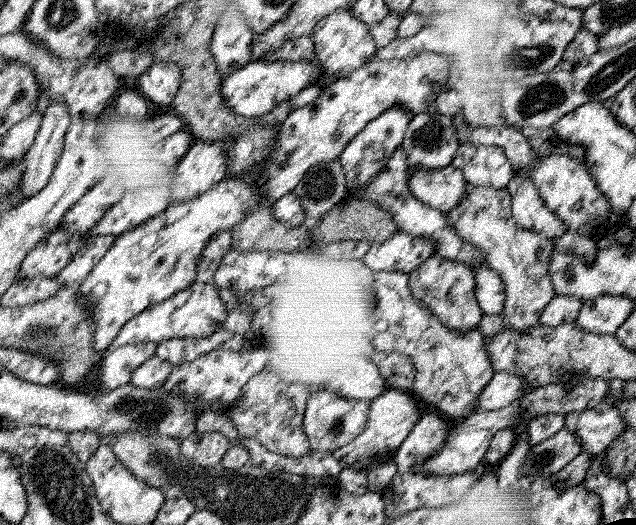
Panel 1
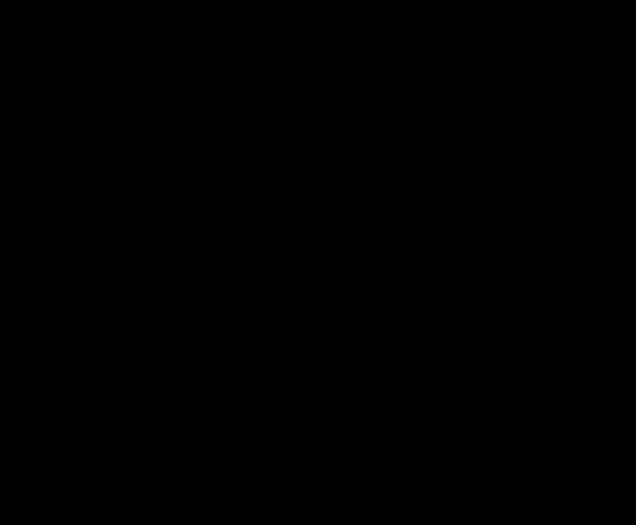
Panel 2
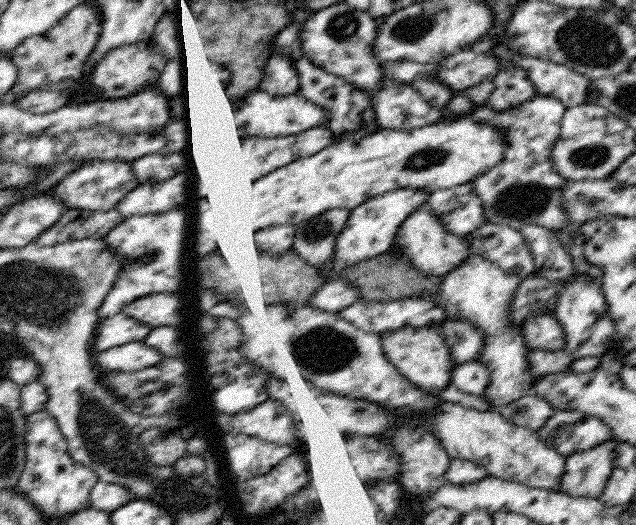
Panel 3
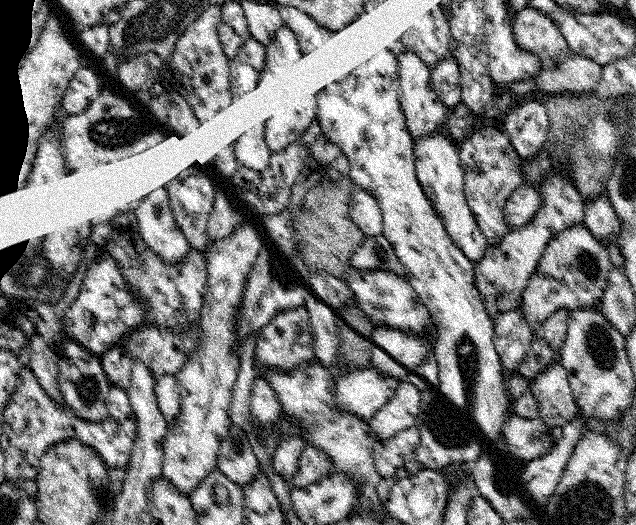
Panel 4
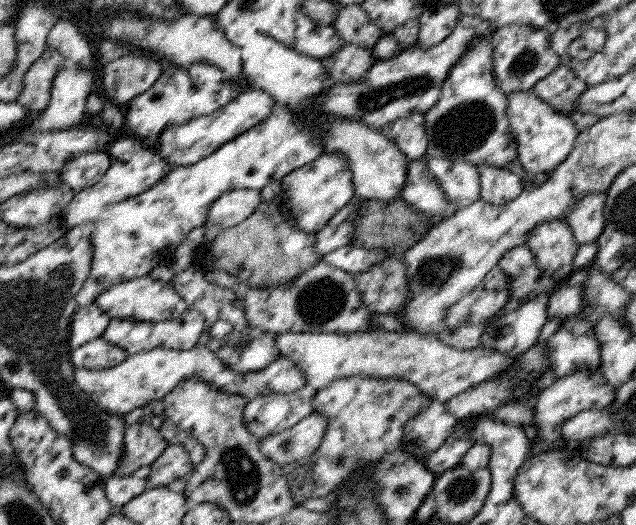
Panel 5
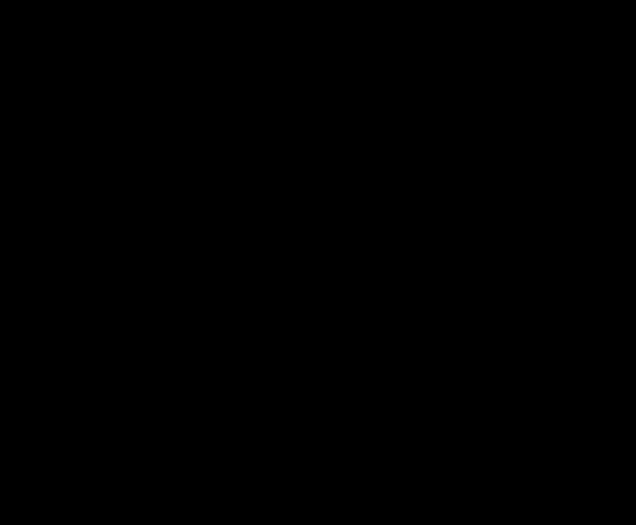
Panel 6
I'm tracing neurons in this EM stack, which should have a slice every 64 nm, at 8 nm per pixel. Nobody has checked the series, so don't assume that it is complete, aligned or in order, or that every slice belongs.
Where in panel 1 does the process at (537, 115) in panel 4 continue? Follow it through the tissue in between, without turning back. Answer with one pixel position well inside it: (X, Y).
(159, 83)

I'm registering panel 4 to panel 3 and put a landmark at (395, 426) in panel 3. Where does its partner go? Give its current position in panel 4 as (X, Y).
(209, 316)

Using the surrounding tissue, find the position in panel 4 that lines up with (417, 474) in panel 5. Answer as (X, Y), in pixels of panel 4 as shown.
(105, 339)

